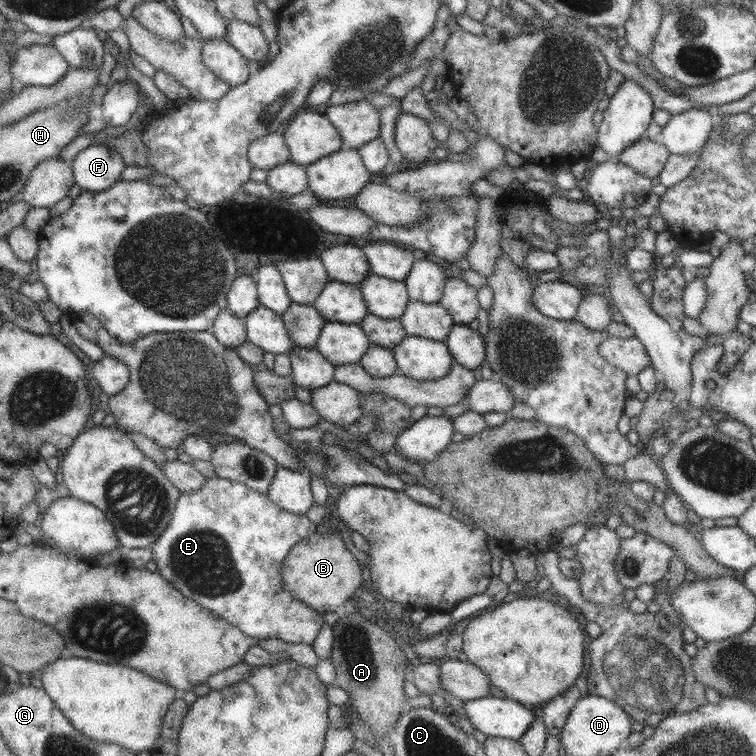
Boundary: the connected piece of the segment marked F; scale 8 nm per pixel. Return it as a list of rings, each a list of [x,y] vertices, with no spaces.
[[[90,145],[80,150],[71,166],[74,184],[91,192],[101,192],[122,177],[124,163],[115,149]]]

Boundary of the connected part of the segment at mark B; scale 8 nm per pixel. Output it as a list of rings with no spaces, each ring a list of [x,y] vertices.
[[[316,532],[299,540],[284,556],[279,569],[283,591],[319,613],[340,611],[350,597],[360,593],[361,568],[336,533]]]

